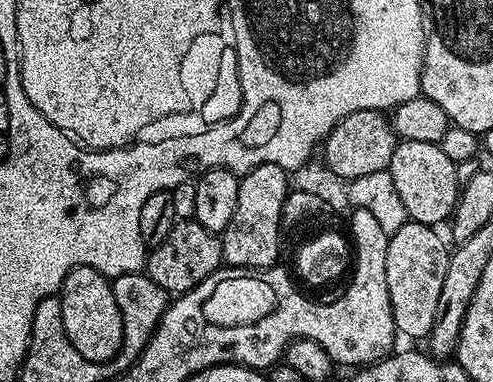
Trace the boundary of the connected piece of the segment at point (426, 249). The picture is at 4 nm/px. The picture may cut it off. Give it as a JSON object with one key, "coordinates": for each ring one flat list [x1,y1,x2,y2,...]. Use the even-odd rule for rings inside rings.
{"coordinates":[[410,219,388,236,387,254,385,255,385,283,389,283,389,303,393,307,393,323,400,334,407,337,425,339,431,334,433,319,437,316,437,302,441,296,441,286,445,284,445,271,449,267,449,245,439,238,438,228,417,223]]}

